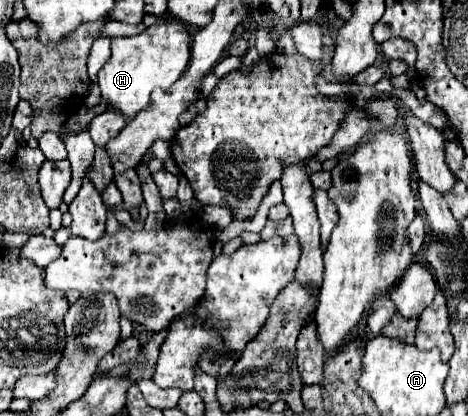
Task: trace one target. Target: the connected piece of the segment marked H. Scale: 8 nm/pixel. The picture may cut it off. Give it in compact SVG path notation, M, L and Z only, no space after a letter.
M181 22L153 24L137 36L111 38L111 58L99 70L101 96L111 104L109 108L125 118L133 118L147 110L151 92L155 88L171 88L185 72L189 62L189 32Z

